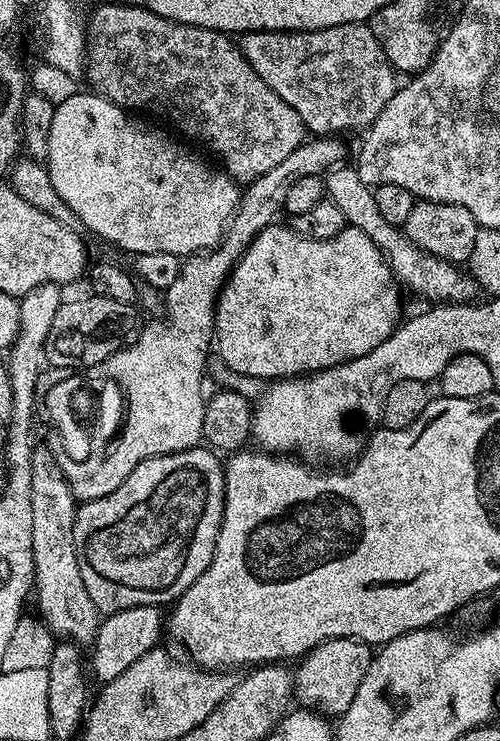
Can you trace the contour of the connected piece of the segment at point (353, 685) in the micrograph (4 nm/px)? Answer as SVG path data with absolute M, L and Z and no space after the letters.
M326 640L313 648L307 656L303 657L294 668L294 696L297 701L301 700L305 709L318 712L328 718L338 718L354 702L354 694L358 694L358 686L362 686L362 678L366 674L368 664L372 661L373 649L361 640Z

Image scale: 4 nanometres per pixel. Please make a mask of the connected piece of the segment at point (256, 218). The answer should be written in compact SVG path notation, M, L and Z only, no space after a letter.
M322 136L319 138L305 139L304 143L294 150L294 154L287 156L283 162L278 162L274 170L266 170L257 180L251 181L247 185L246 191L240 197L240 204L236 212L229 220L224 236L215 250L189 256L181 263L180 277L174 286L170 286L163 293L164 320L156 320L153 324L145 323L140 329L138 338L127 348L119 348L110 358L106 358L102 365L107 379L119 386L121 394L124 395L124 417L119 431L111 437L109 446L105 452L97 451L91 454L85 461L60 460L60 468L64 472L64 477L68 479L68 485L77 501L87 502L97 500L106 494L114 494L126 478L139 464L146 462L155 456L165 456L181 452L187 448L195 448L202 440L202 414L204 413L204 402L206 391L204 392L204 380L206 382L206 365L209 363L208 344L213 343L214 329L216 326L216 302L220 298L220 292L224 289L224 283L228 281L232 274L232 267L242 258L242 254L250 246L256 235L263 228L268 227L277 219L276 215L284 212L286 202L286 190L290 190L293 182L298 182L298 178L307 176L323 177L332 171L333 168L345 163L344 155L348 148L343 144L343 139L336 136Z

